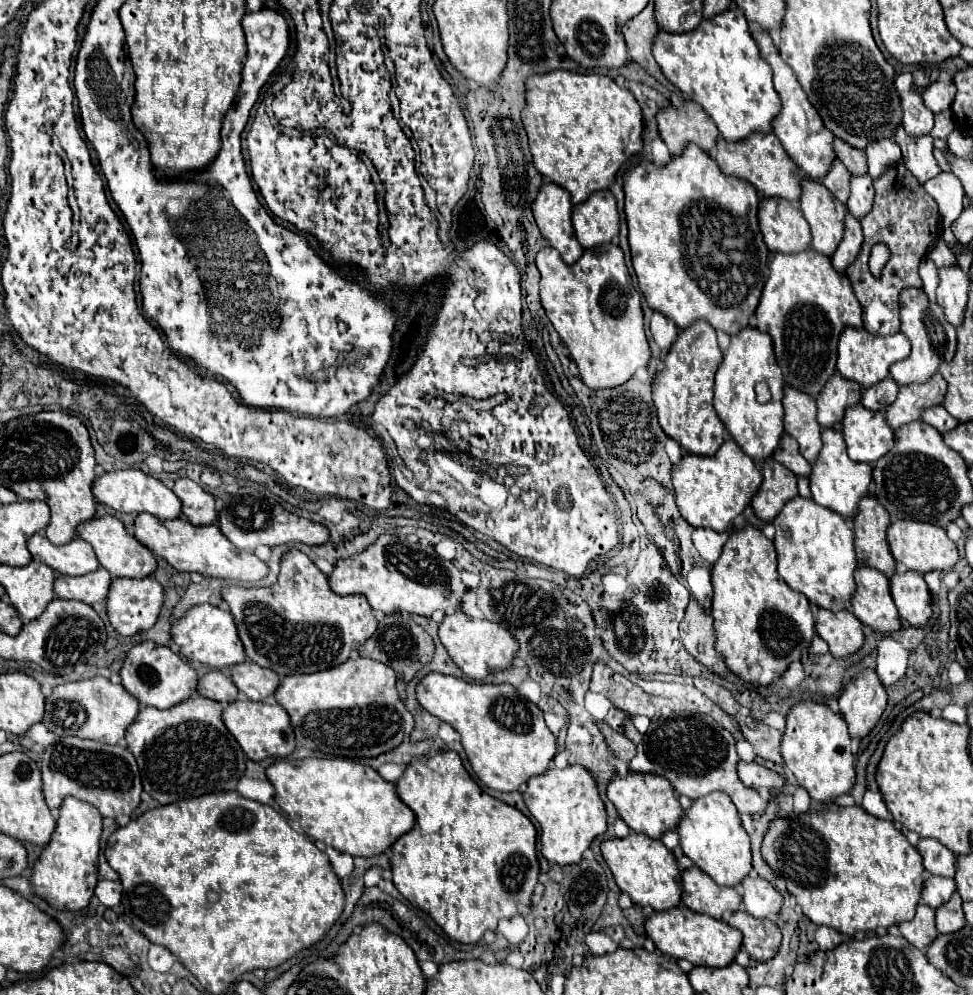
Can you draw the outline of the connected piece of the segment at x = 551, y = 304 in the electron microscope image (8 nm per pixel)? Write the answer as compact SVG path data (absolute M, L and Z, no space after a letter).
M607 243L603 247L593 247L591 251L585 251L581 259L573 265L565 265L557 249L545 247L537 253L535 265L541 273L541 281L539 281L541 305L549 321L553 323L555 331L571 351L571 357L579 367L579 377L583 379L585 385L589 385L591 389L619 387L629 377L633 377L639 367L645 367L649 363L651 351L649 351L649 343L643 327L641 297L631 283L631 277L623 259L623 251L617 245Z

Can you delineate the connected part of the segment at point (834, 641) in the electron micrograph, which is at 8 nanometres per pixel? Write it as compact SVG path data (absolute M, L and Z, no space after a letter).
M819 607L815 615L815 631L829 643L829 651L833 657L853 655L865 641L859 619L851 615L851 611L825 611Z

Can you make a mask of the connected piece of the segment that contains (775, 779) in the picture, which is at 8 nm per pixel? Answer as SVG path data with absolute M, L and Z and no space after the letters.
M739 761L737 763L737 775L747 787L753 787L753 789L767 787L767 789L775 791L775 789L779 789L783 785L783 777L781 775L777 775L775 771L763 767L763 765L755 763L755 761L751 761L751 763Z

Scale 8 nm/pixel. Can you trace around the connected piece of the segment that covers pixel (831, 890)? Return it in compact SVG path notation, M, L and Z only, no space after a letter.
M859 805L839 809L809 809L793 817L779 817L769 823L761 845L763 861L787 883L787 891L815 925L827 925L843 935L875 931L877 927L911 921L923 889L923 863L919 851L907 843L891 821L865 813Z

